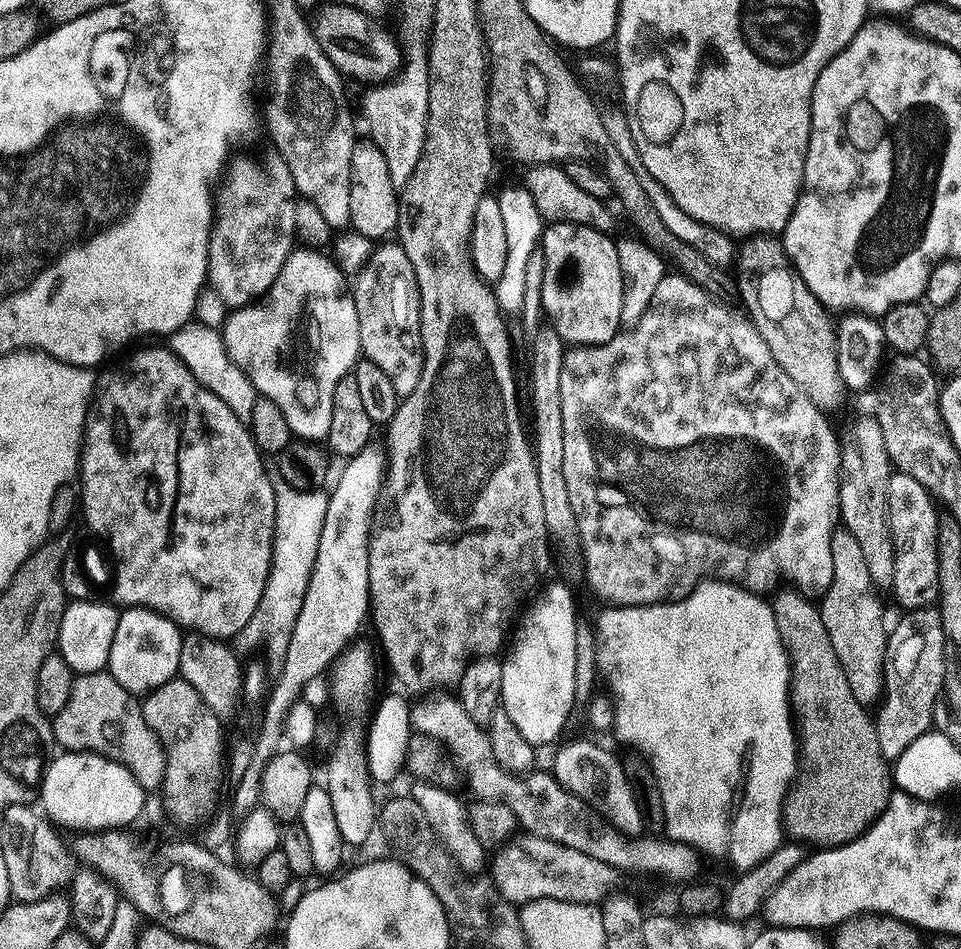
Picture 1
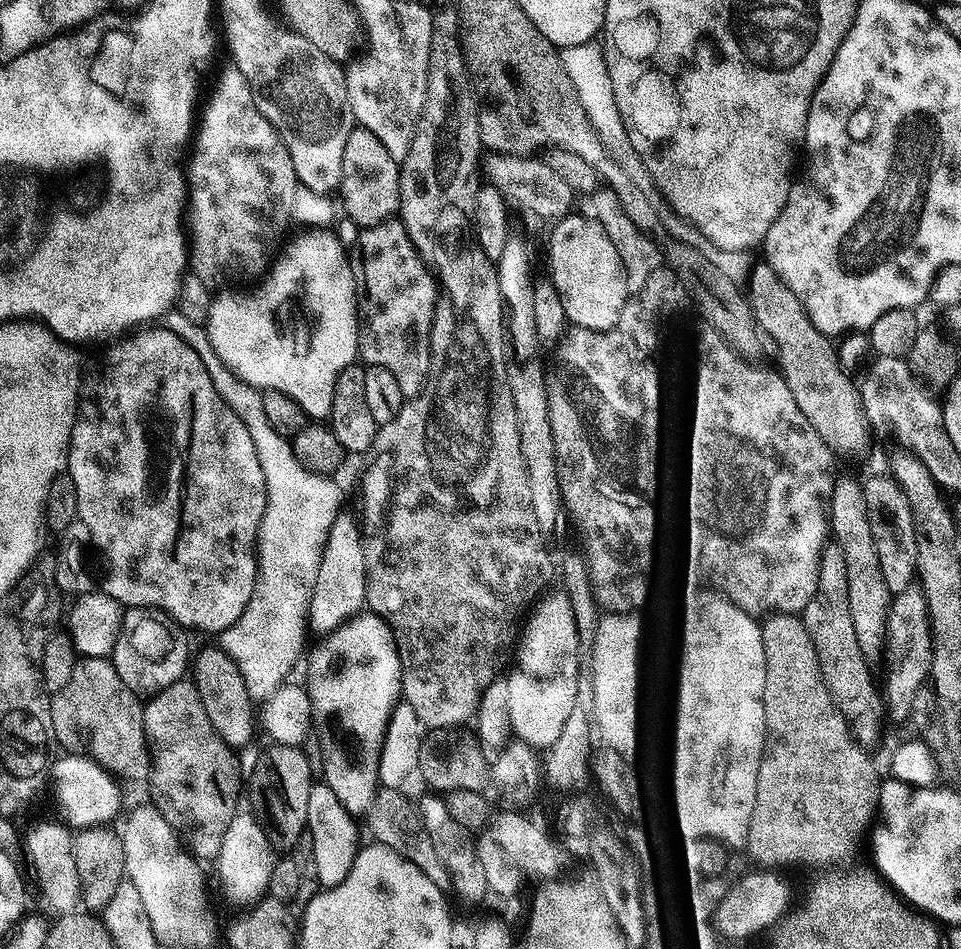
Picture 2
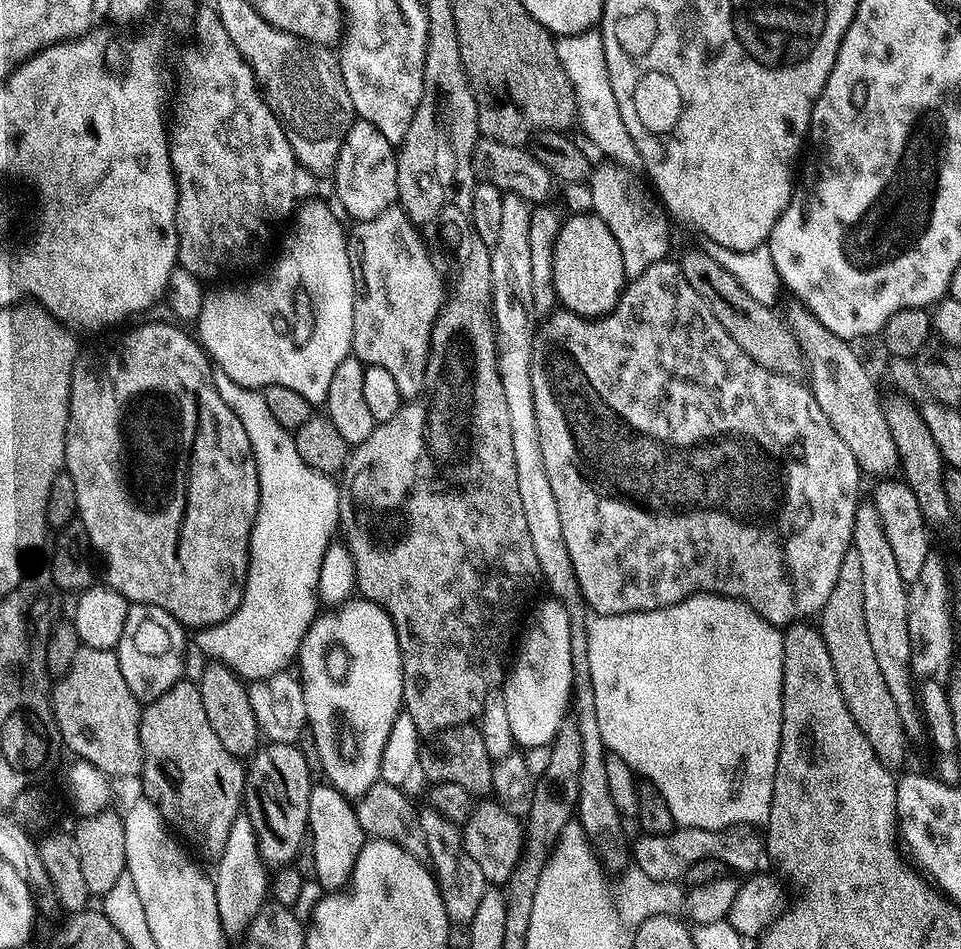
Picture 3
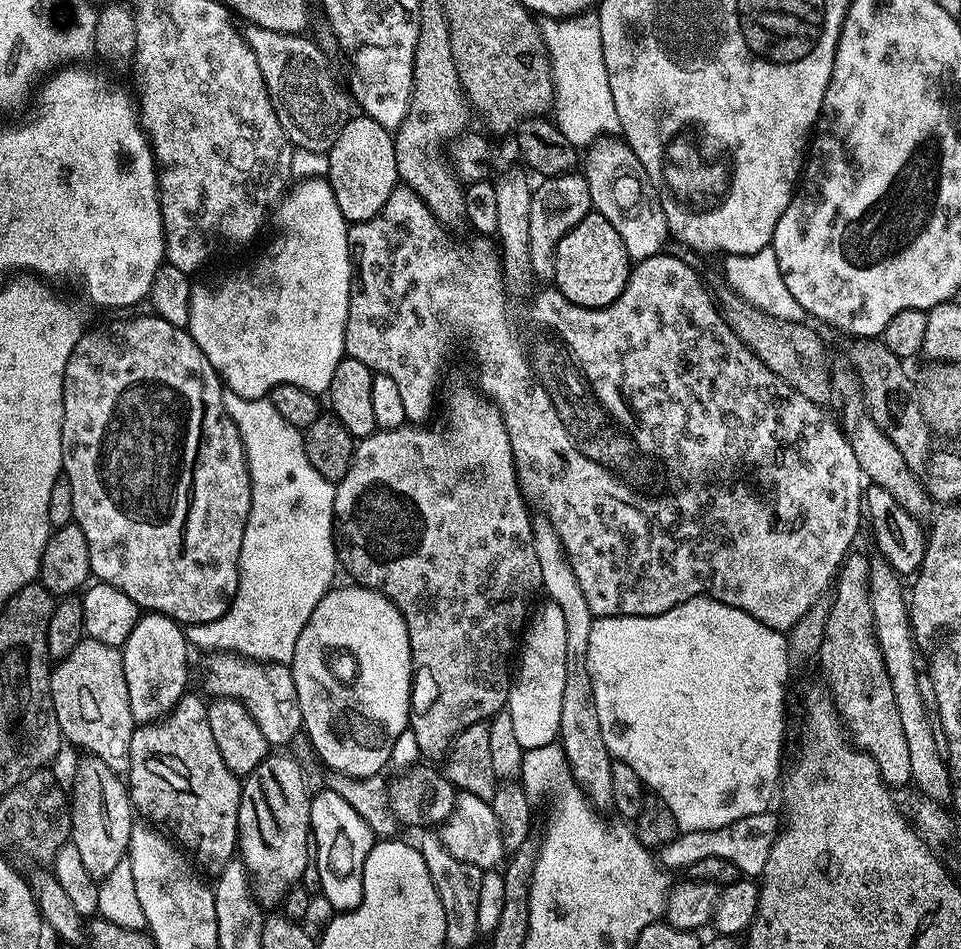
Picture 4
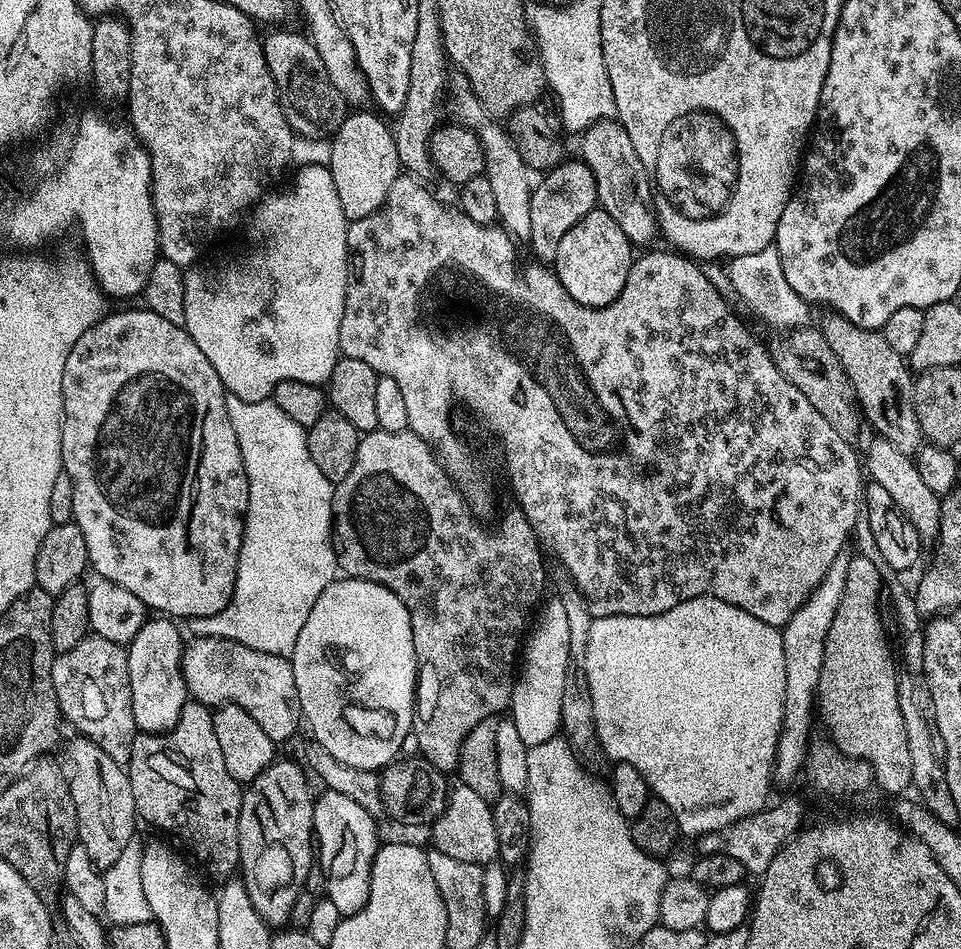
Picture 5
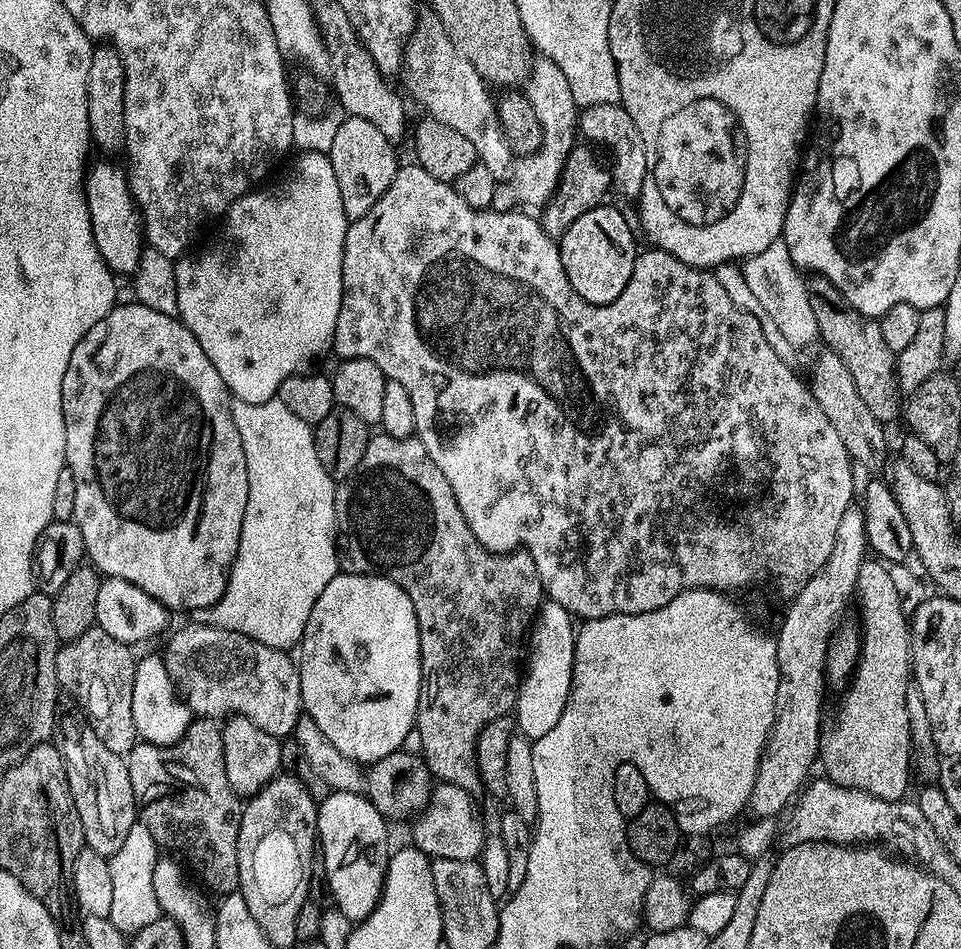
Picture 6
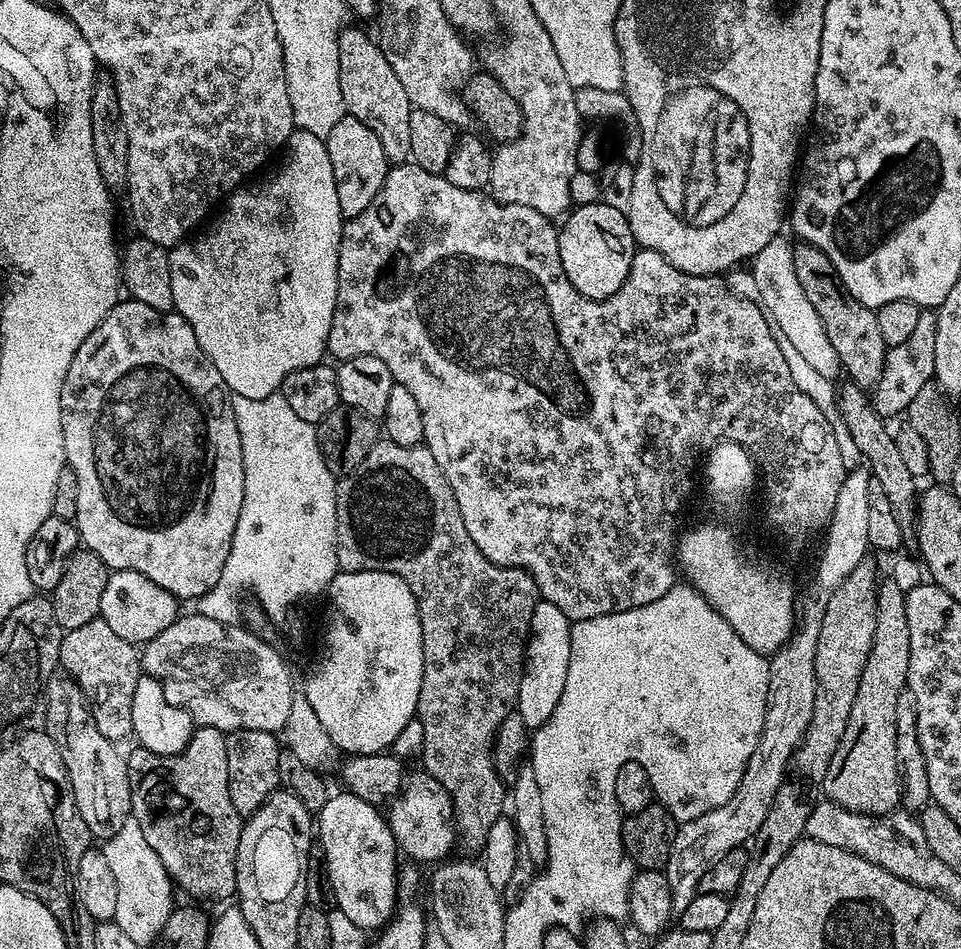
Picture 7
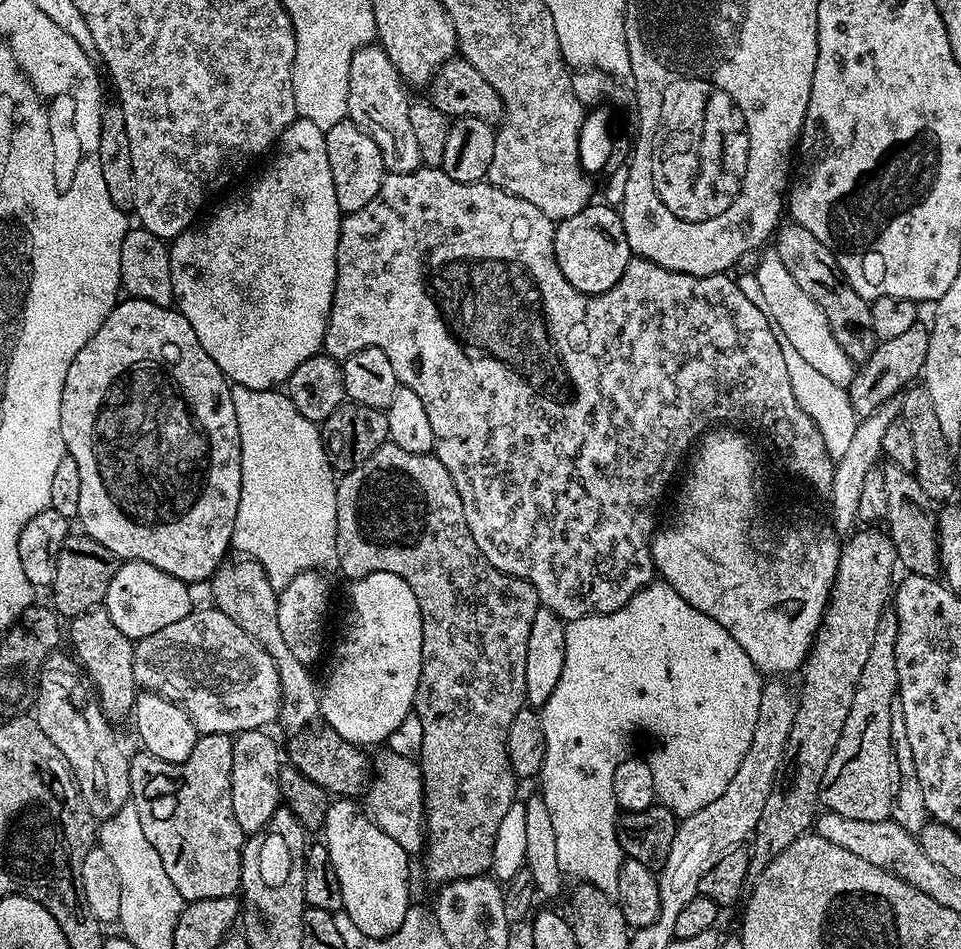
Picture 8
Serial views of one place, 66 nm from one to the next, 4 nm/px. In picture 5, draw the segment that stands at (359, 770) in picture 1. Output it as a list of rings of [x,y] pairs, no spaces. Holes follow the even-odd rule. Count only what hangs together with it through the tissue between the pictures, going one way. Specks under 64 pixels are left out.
[[[337,578],[318,594],[314,606],[310,606],[310,614],[306,623],[302,625],[301,632],[294,642],[294,650],[291,654],[292,669],[294,670],[294,686],[298,686],[298,702],[300,703],[300,715],[303,723],[308,724],[312,731],[311,739],[320,744],[326,754],[332,754],[338,762],[346,766],[352,766],[358,770],[376,772],[383,770],[401,755],[403,739],[412,731],[412,713],[416,707],[416,655],[414,654],[414,634],[410,630],[410,614],[406,606],[386,586],[369,580],[358,580],[355,578]]]

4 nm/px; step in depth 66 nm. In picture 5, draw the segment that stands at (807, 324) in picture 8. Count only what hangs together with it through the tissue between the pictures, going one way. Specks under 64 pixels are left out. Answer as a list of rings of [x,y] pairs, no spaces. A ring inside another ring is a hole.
[[[775,245],[766,246],[757,254],[735,256],[729,264],[728,279],[732,288],[739,294],[741,301],[746,306],[748,304],[766,323],[780,328],[776,330],[791,330],[805,327],[809,323],[809,303],[797,294],[790,282],[787,282]]]

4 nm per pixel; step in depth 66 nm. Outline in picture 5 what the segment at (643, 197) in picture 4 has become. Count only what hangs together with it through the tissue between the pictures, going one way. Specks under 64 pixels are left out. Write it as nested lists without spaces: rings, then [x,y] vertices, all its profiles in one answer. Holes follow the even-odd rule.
[[[609,118],[600,120],[591,128],[587,128],[582,134],[581,140],[584,141],[580,144],[578,156],[579,159],[587,161],[593,172],[594,182],[597,183],[599,207],[603,208],[606,214],[610,214],[610,218],[614,218],[614,222],[618,222],[618,226],[622,226],[622,234],[626,234],[626,238],[634,246],[650,243],[655,236],[658,236],[658,221],[654,207],[654,184],[650,179],[649,165],[648,168],[644,165],[644,160],[640,157],[639,150],[636,149],[637,141],[634,139],[633,133],[629,132],[619,119]]]

